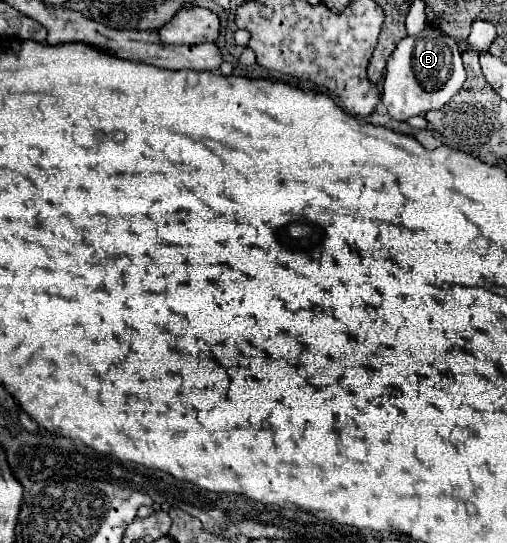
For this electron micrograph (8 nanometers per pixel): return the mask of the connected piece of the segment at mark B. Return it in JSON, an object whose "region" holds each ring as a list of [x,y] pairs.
{"region":[[[426,26],[416,36],[406,36],[398,42],[396,50],[388,58],[382,104],[394,120],[408,120],[412,116],[424,116],[428,110],[440,110],[454,94],[460,92],[466,80],[458,44],[434,26]]]}

